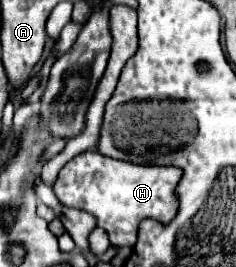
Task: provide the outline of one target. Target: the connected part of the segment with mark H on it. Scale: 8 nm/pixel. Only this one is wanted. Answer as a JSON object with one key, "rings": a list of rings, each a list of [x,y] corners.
{"rings":[[[84,151],[62,167],[54,183],[54,193],[62,205],[96,215],[98,227],[106,229],[112,245],[134,247],[142,219],[154,219],[166,225],[176,217],[176,187],[180,179],[182,169],[178,167],[134,165],[128,161],[108,159],[98,151]]]}

